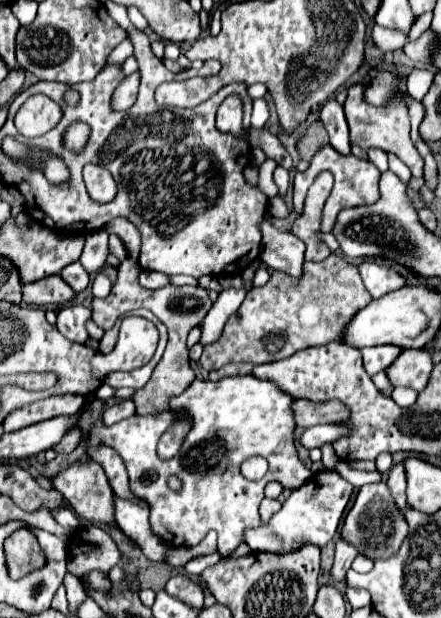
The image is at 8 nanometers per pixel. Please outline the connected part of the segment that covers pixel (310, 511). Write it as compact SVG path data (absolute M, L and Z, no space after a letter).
M328 469L320 471L312 475L308 483L292 491L292 495L284 501L282 509L270 519L268 525L248 529L246 543L250 545L252 551L270 551L270 553L290 553L308 543L324 547L328 541L332 541L352 493L354 487L342 477L338 477L334 471Z

